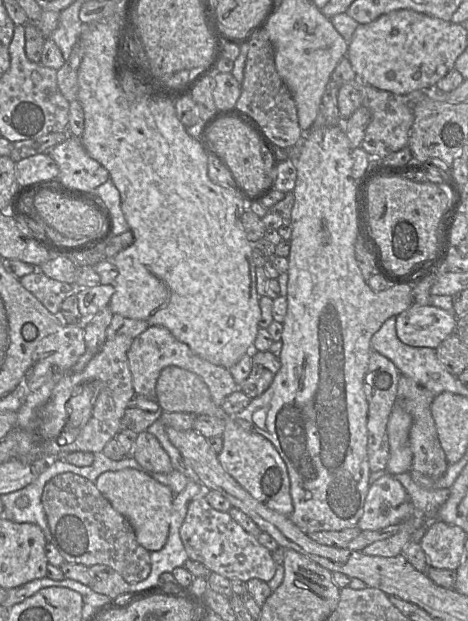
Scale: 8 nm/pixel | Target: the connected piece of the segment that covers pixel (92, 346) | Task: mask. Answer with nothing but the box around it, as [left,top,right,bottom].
[71,306,113,372]

